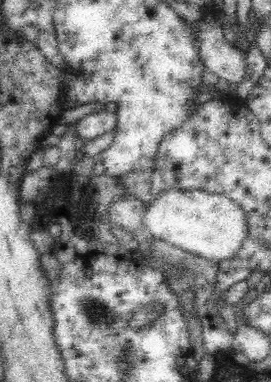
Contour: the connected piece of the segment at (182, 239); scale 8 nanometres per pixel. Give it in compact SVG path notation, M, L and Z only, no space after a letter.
M199 189L162 190L157 198L146 203L142 221L155 238L213 263L236 255L248 231L244 210L234 200Z

